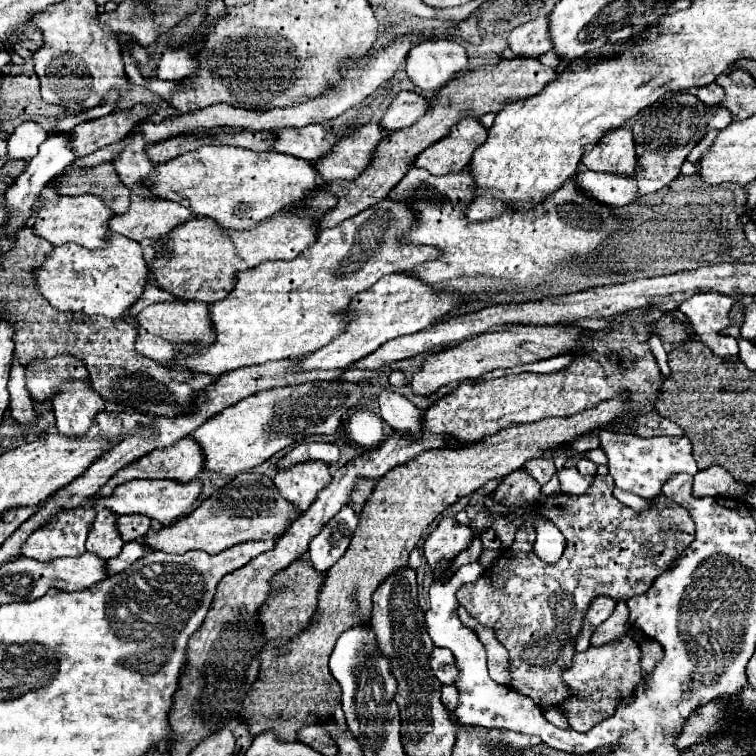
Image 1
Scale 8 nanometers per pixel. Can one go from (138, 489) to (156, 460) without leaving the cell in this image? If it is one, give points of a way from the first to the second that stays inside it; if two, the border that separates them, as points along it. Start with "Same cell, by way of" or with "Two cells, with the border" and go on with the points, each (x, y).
Two cells, with the border (100, 499), (110, 497), (114, 493), (116, 486), (120, 486), (124, 482), (130, 482), (130, 480), (170, 479), (171, 481), (190, 482)

